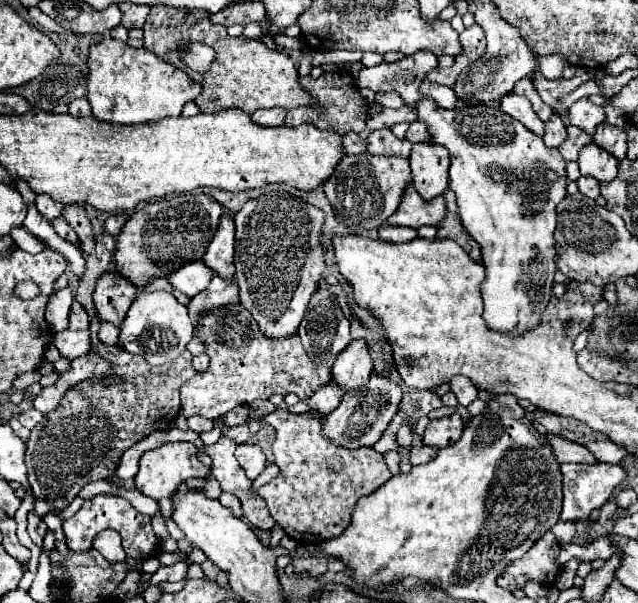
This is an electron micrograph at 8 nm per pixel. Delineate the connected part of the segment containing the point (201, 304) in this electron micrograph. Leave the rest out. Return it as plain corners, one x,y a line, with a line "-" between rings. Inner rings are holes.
214,273
210,285
192,299
192,303
188,307
188,313
190,313
190,319
196,323
196,313
200,313
200,309
218,307
218,305
236,303
236,301
238,301
236,281
226,281
226,279
222,279

